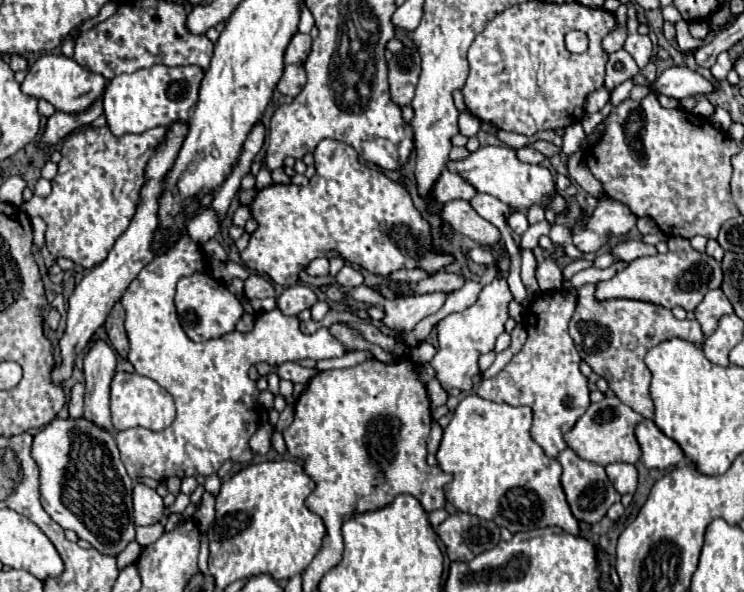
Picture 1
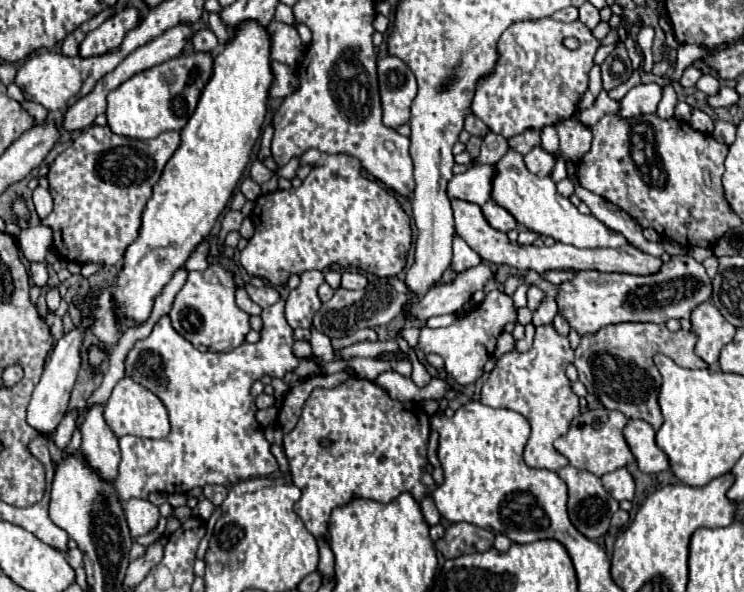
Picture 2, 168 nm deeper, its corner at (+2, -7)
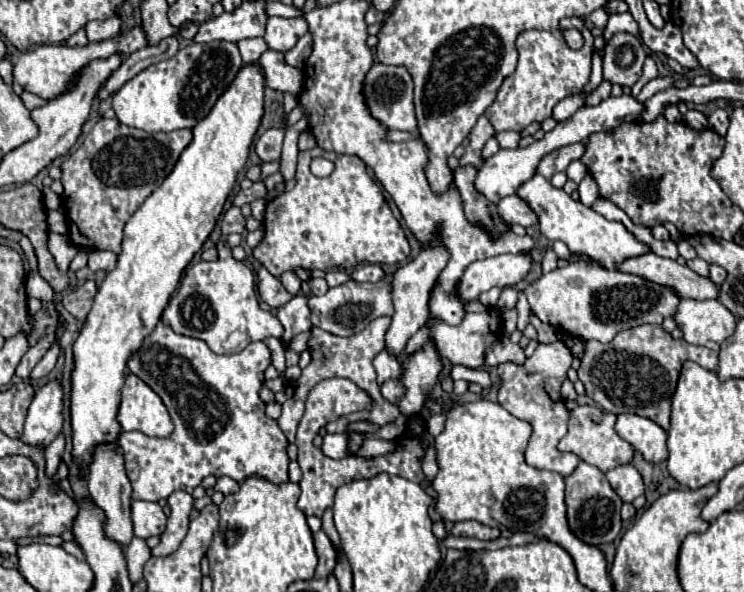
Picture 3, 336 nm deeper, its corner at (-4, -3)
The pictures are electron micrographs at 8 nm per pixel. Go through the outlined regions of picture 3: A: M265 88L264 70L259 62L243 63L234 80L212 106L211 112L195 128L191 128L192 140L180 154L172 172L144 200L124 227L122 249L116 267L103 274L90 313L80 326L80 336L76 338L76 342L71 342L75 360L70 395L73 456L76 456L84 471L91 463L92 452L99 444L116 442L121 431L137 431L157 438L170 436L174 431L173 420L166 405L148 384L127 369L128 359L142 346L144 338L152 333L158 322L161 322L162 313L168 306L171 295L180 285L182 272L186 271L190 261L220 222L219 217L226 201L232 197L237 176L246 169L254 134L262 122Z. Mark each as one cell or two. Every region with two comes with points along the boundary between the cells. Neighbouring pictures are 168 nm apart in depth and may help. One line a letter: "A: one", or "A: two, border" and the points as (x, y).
A: two, border (127, 369), (119, 391), (119, 401), (115, 415), (121, 430)

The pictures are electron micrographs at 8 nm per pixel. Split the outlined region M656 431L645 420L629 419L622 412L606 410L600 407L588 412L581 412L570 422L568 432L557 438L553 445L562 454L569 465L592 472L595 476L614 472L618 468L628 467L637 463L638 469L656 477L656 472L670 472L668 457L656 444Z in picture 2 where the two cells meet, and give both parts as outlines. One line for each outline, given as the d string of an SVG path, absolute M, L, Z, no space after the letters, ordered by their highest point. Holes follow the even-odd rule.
M603 407L588 409L588 412L582 411L579 416L571 420L568 432L554 441L554 448L569 460L569 465L602 477L618 468L635 463L634 455L623 435L628 420L629 418L623 416L622 412L606 410Z
M629 419L623 435L641 472L656 477L656 472L670 472L668 457L656 444L656 431L645 420Z

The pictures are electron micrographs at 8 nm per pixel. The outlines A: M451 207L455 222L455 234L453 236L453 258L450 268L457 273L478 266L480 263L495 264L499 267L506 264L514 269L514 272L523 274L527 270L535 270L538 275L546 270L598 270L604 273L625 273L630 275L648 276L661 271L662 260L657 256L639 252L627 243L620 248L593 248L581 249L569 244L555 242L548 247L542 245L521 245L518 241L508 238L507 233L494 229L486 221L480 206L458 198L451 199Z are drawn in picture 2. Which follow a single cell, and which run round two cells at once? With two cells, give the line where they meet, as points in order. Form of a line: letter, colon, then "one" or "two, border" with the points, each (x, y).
A: two, border (455, 233), (470, 246), (484, 261)

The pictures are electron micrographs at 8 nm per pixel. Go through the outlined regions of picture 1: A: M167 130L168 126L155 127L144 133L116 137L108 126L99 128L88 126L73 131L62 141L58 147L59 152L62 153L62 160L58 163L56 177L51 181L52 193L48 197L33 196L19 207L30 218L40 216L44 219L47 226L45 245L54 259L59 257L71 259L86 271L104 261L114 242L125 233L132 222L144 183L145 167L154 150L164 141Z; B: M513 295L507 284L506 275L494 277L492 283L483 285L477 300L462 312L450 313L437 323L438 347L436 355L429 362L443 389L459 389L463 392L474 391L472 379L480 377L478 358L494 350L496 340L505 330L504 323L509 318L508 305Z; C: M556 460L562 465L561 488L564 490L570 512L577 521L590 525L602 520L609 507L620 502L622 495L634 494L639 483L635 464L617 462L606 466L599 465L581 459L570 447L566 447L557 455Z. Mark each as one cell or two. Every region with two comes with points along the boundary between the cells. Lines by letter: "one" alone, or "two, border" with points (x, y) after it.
A: one
B: one
C: two, border (605, 466), (604, 470), (607, 478), (620, 496)

